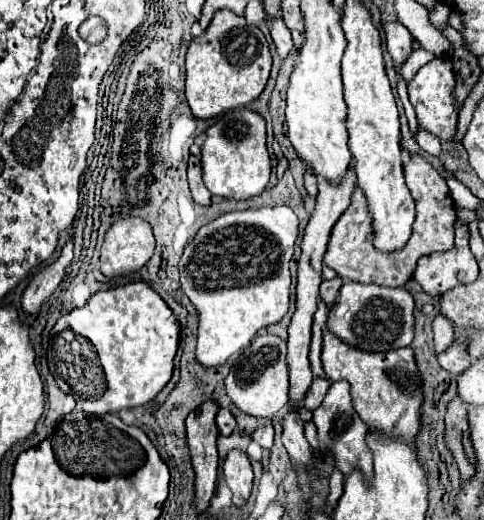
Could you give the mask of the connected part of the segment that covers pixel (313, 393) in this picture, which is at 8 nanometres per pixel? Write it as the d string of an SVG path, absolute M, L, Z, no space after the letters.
M314 378L310 390L306 392L306 398L304 398L304 408L308 410L316 410L318 404L324 400L326 392L330 388L330 382L326 378Z

